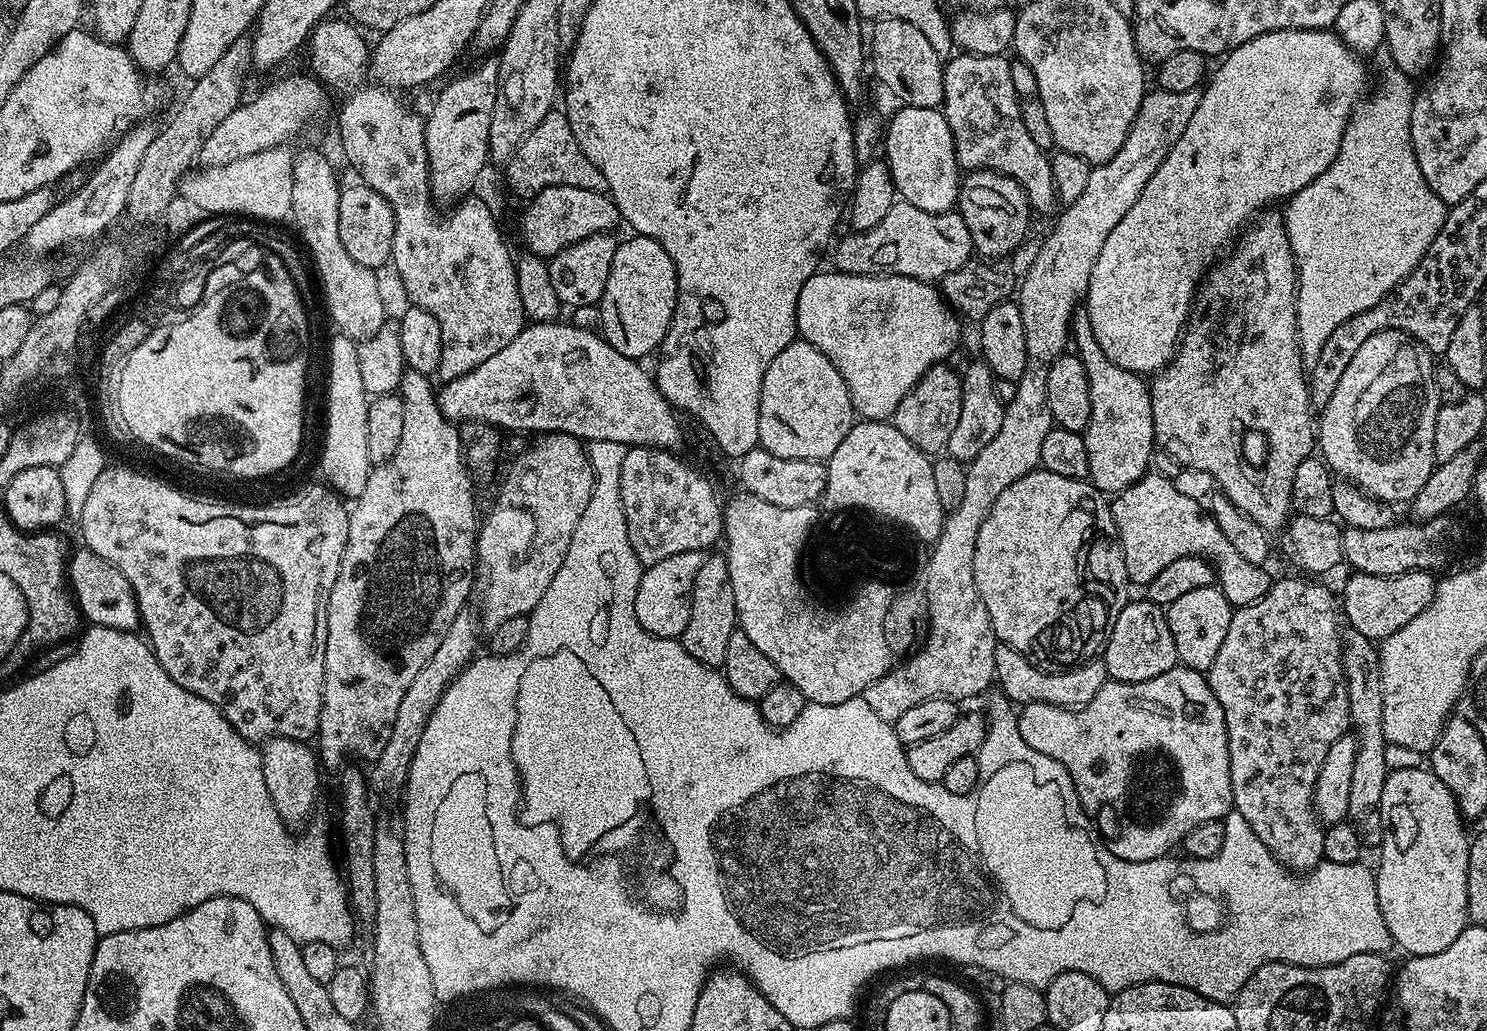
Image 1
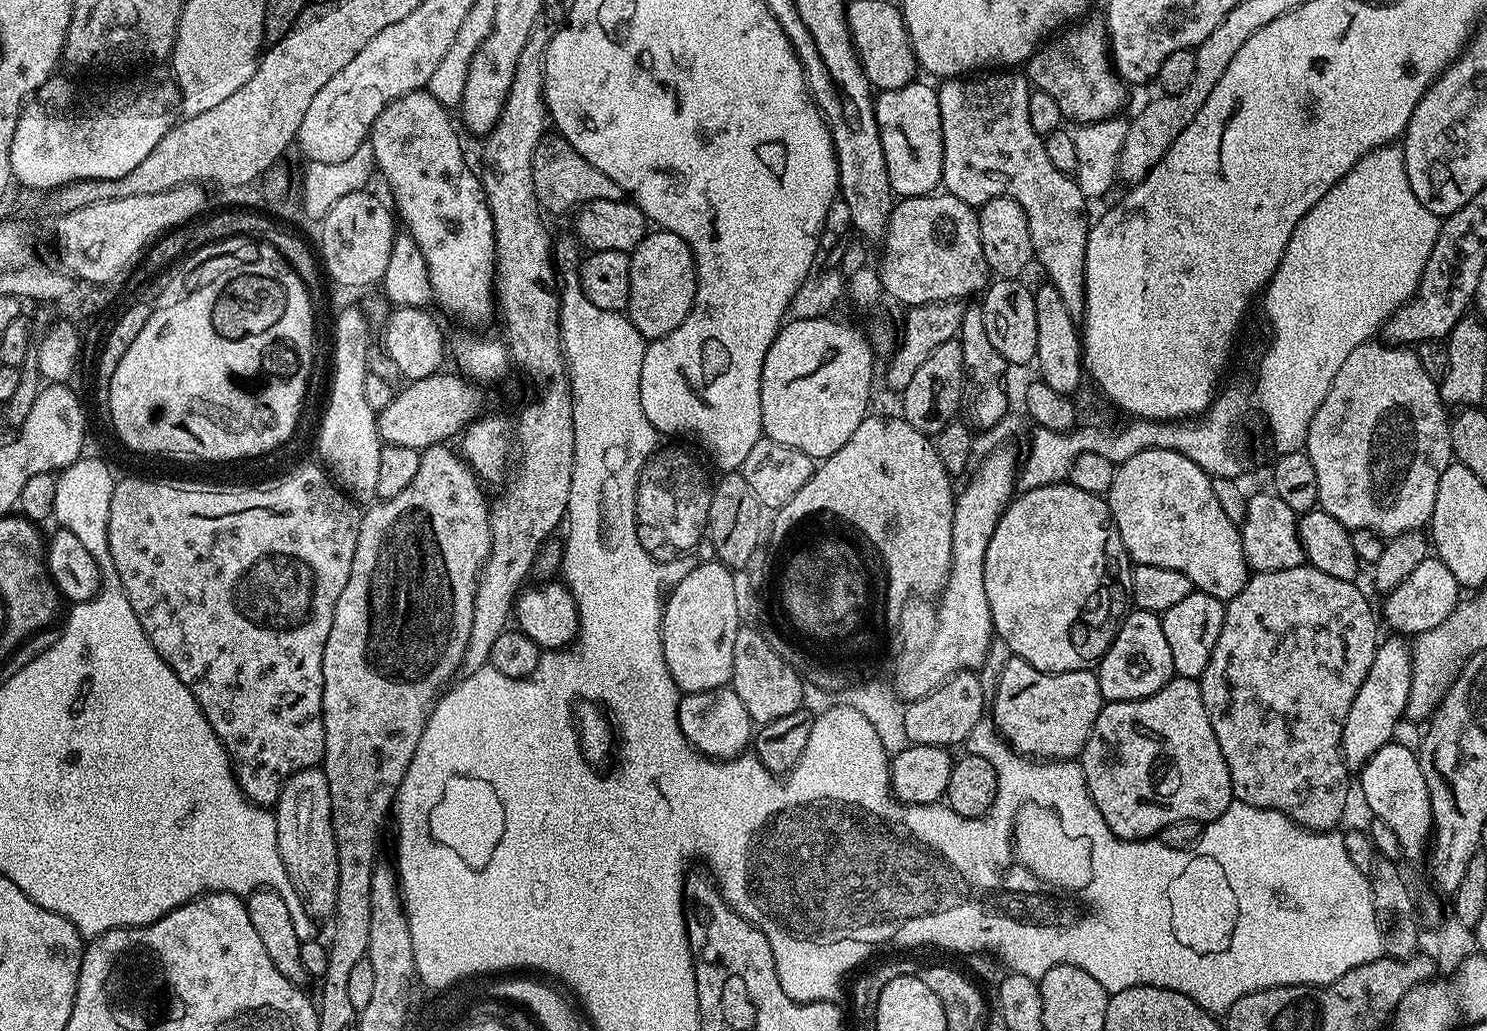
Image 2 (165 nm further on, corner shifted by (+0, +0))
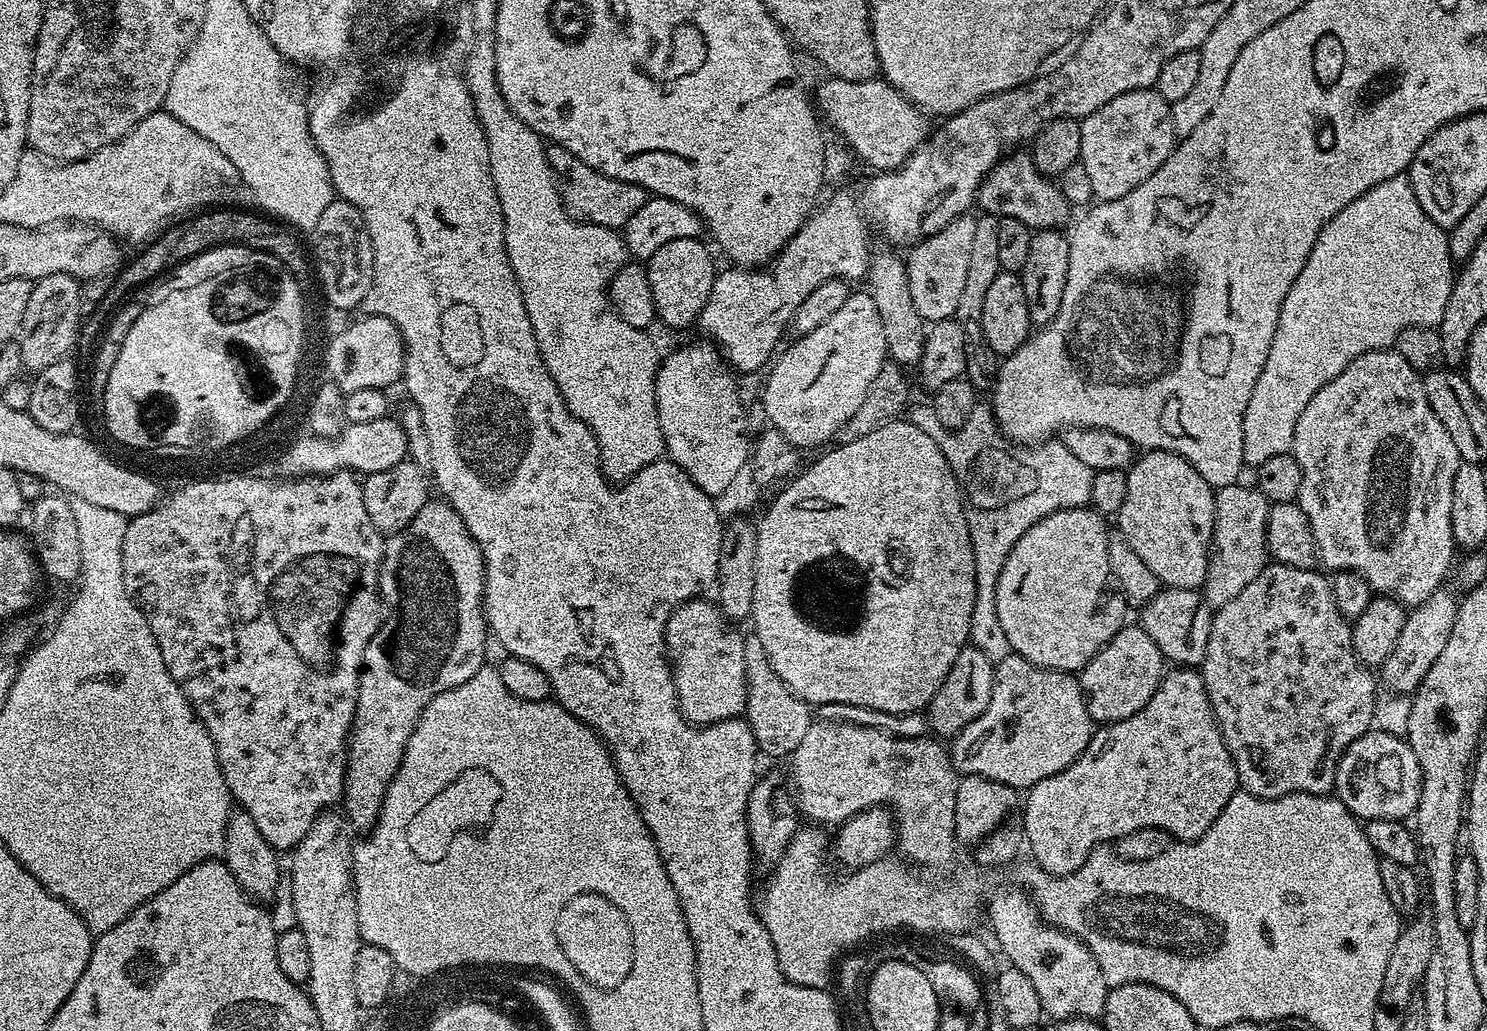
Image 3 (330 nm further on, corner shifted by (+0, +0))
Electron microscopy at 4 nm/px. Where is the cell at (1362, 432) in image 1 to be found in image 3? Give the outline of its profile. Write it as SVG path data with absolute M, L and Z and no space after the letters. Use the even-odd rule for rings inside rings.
M1379 348L1373 352L1367 352L1358 358L1354 358L1354 362L1350 362L1350 366L1346 366L1346 370L1342 370L1342 374L1338 374L1338 378L1334 378L1334 382L1326 382L1326 386L1322 386L1322 390L1318 390L1318 394L1314 394L1314 398L1310 398L1310 402L1306 402L1306 410L1302 410L1302 414L1298 414L1298 422L1294 426L1291 453L1296 457L1298 466L1302 466L1302 490L1298 497L1298 503L1300 509L1304 511L1306 518L1310 522L1310 530L1314 534L1314 542L1316 543L1316 555L1321 565L1325 564L1328 570L1332 572L1350 570L1351 572L1362 574L1366 578L1366 582L1370 582L1373 593L1381 596L1390 596L1393 600L1405 606L1415 606L1422 602L1426 602L1430 598L1430 594L1434 594L1434 590L1438 590L1442 587L1445 583L1444 575L1446 575L1447 572L1449 575L1450 569L1454 564L1452 555L1458 552L1455 536L1451 528L1451 502L1453 499L1454 476L1457 474L1462 461L1458 454L1458 446L1454 446L1453 440L1450 439L1450 434L1446 434L1446 426L1442 426L1442 422L1438 422L1434 410L1430 410L1430 402L1426 402L1426 390L1424 389L1424 381L1421 373L1416 372L1414 366L1410 366L1410 362L1406 362L1406 358L1402 358L1402 354L1398 354L1392 348Z

